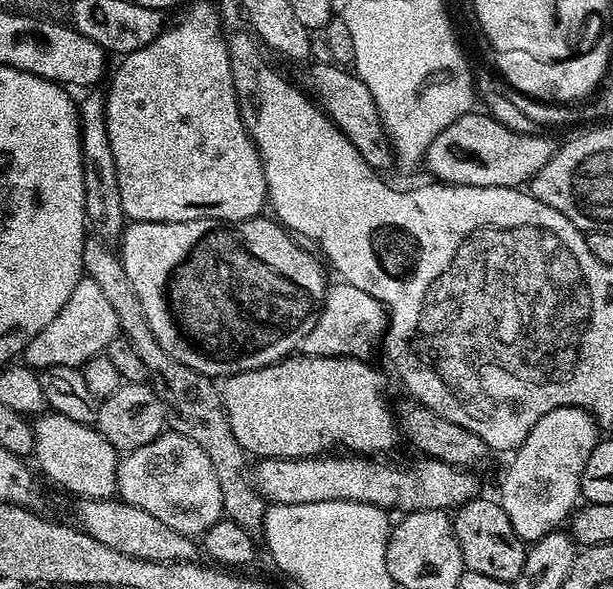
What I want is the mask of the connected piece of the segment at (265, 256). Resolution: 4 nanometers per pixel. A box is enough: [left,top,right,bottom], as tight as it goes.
[120,216,328,380]

